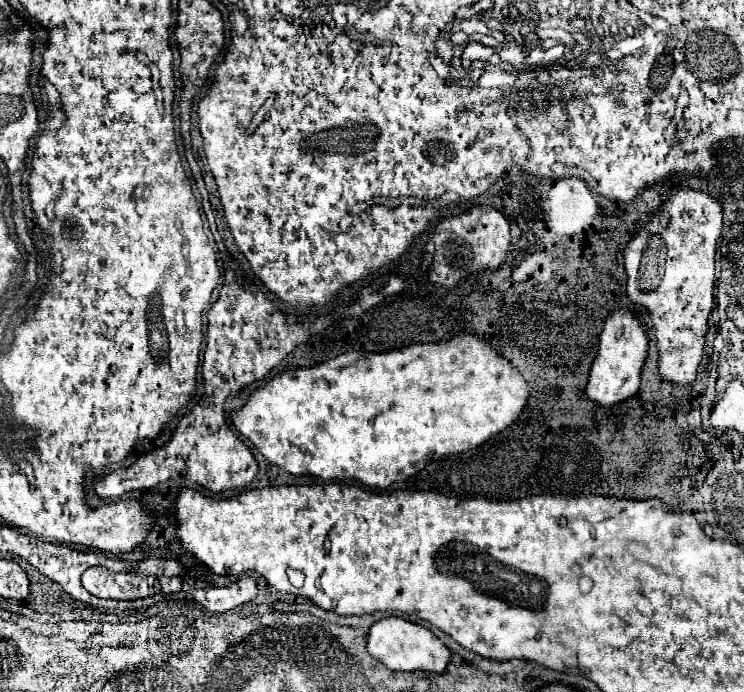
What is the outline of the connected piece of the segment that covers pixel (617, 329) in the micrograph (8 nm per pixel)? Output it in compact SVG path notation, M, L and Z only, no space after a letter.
M615 311L605 321L605 329L601 333L599 353L591 365L589 381L585 393L591 401L597 401L601 407L611 407L621 401L633 397L639 389L641 367L647 359L647 327L637 321L629 311Z

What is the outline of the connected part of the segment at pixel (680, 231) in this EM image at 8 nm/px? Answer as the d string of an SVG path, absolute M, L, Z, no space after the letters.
M680 186L675 195L665 203L665 211L653 215L645 229L625 249L627 271L627 297L645 307L653 317L657 335L657 373L661 379L675 385L689 385L697 377L697 367L705 349L707 319L713 309L713 285L716 283L715 255L721 237L721 203L709 193L691 191Z

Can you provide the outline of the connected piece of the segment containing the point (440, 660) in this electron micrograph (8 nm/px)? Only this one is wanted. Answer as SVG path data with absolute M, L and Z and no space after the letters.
M401 617L381 619L371 625L369 635L367 635L367 653L393 671L421 669L421 671L443 673L449 663L449 657L451 657L451 651L429 629L425 629L423 625L405 621Z

